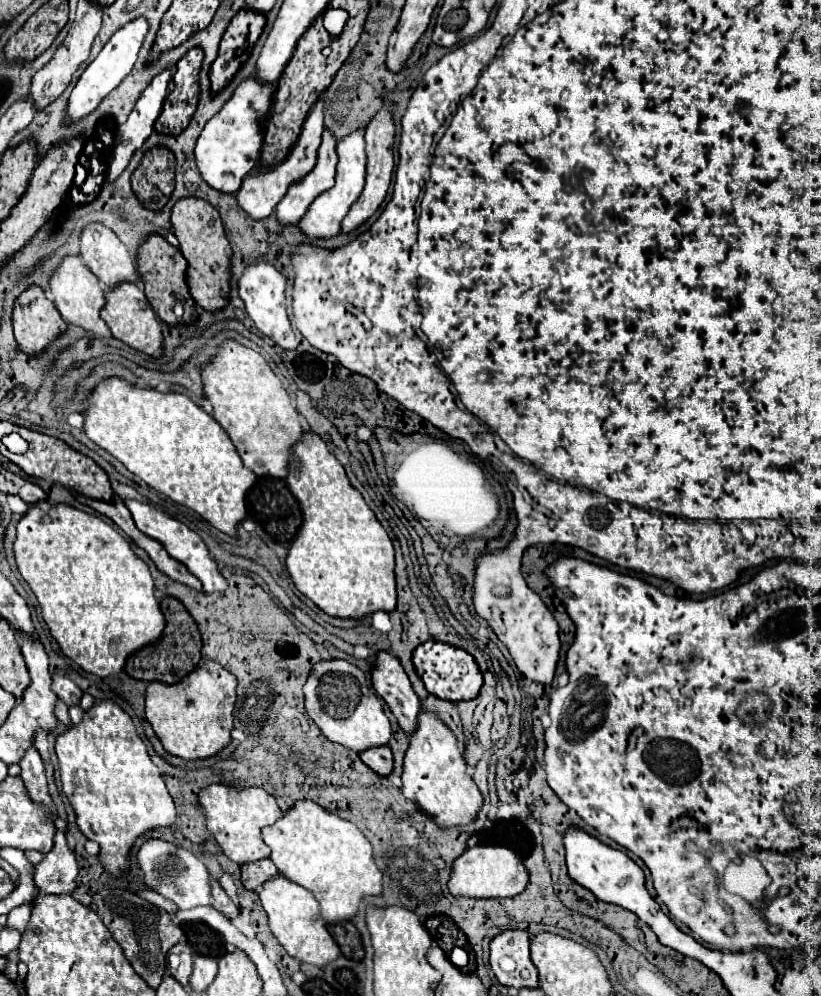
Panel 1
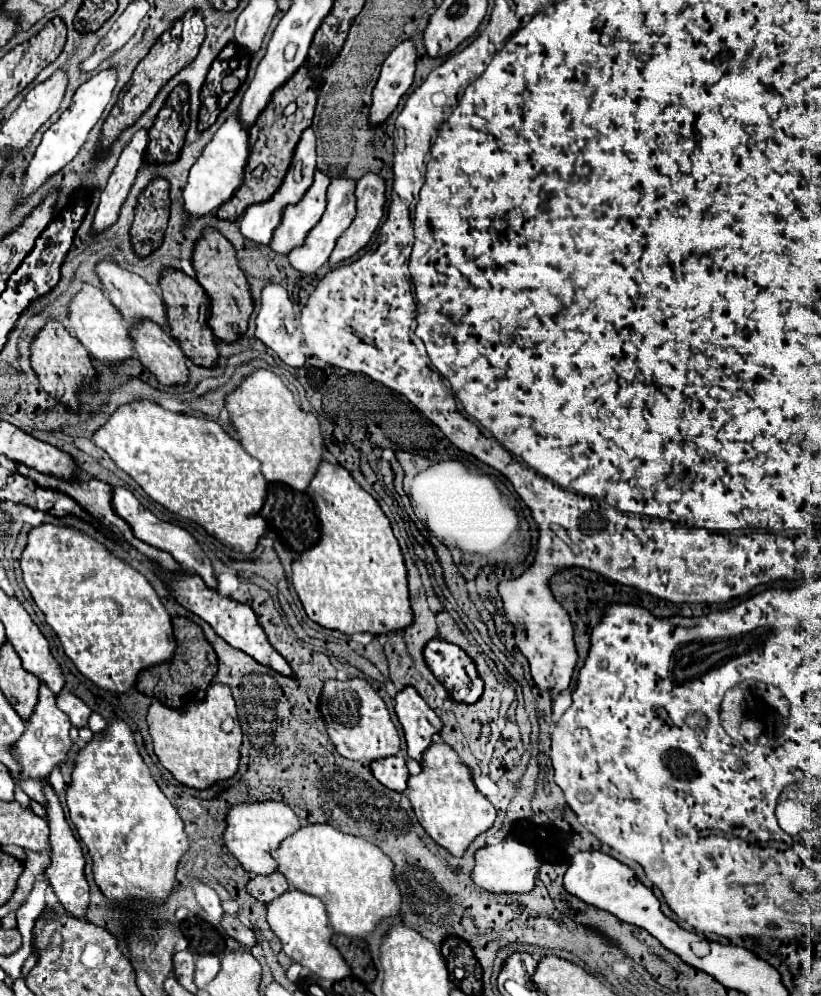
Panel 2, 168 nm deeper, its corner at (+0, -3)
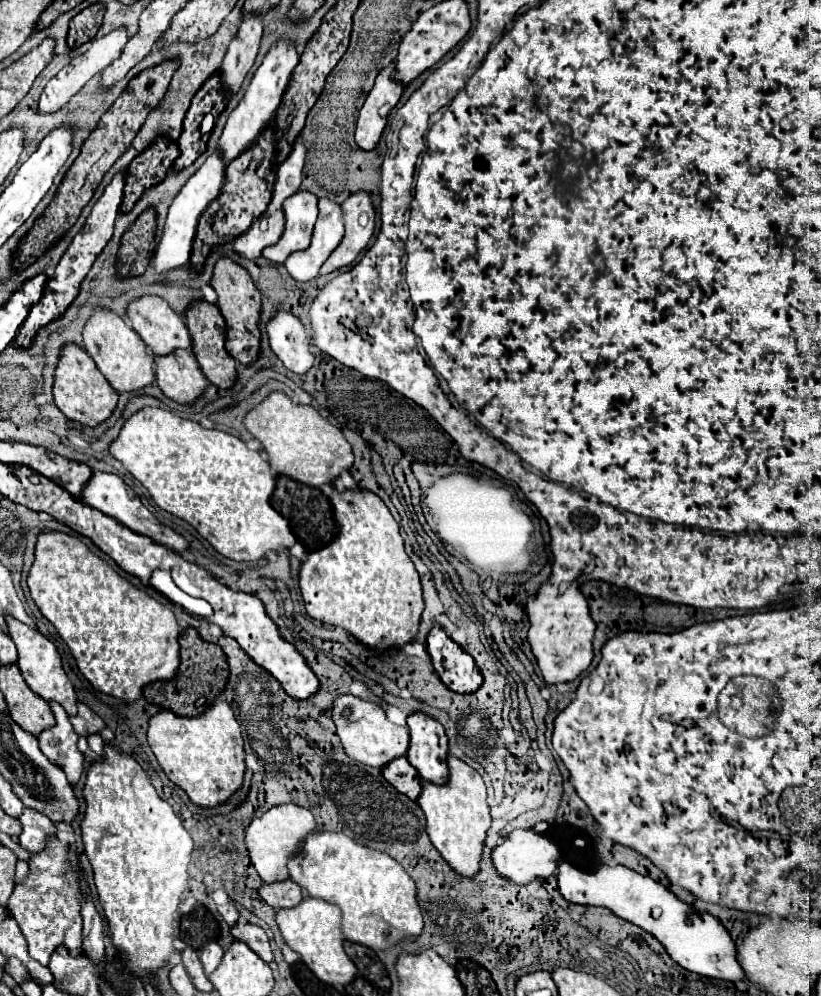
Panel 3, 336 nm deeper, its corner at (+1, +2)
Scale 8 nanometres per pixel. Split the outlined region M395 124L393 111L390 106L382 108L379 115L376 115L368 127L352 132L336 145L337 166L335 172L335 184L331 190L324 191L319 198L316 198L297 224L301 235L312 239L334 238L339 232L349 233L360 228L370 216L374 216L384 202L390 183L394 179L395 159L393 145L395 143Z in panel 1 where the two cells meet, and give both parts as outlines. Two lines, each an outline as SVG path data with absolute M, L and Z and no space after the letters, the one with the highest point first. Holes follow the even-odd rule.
M390 106L382 108L379 115L376 115L370 125L366 127L364 133L365 140L365 154L366 154L366 174L365 174L365 185L357 202L352 204L351 209L348 211L348 215L344 217L341 224L341 231L344 233L349 233L360 228L370 216L374 216L376 211L380 208L380 204L384 202L386 194L388 194L388 188L390 188L390 183L394 179L395 171L395 159L393 145L395 143L395 124L393 120L393 111L391 111Z
M365 128L352 132L336 145L337 166L335 172L335 184L331 190L324 191L316 198L297 224L301 235L312 239L334 238L341 232L341 224L348 215L352 204L360 199L365 185L366 154L365 154Z

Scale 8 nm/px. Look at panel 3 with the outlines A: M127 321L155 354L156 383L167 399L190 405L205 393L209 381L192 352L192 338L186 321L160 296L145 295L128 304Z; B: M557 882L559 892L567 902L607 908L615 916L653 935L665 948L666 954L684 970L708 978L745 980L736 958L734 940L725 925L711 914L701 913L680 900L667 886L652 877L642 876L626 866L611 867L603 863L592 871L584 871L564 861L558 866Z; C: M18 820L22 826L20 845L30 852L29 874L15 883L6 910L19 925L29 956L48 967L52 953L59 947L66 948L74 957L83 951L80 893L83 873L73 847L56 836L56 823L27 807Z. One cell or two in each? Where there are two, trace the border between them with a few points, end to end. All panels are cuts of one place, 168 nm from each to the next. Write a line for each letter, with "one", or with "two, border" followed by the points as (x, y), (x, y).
A: two, border (191, 351), (180, 348), (166, 355), (156, 356)
B: one
C: two, border (55, 835), (51, 835), (46, 840), (46, 844), (42, 849), (30, 852)

